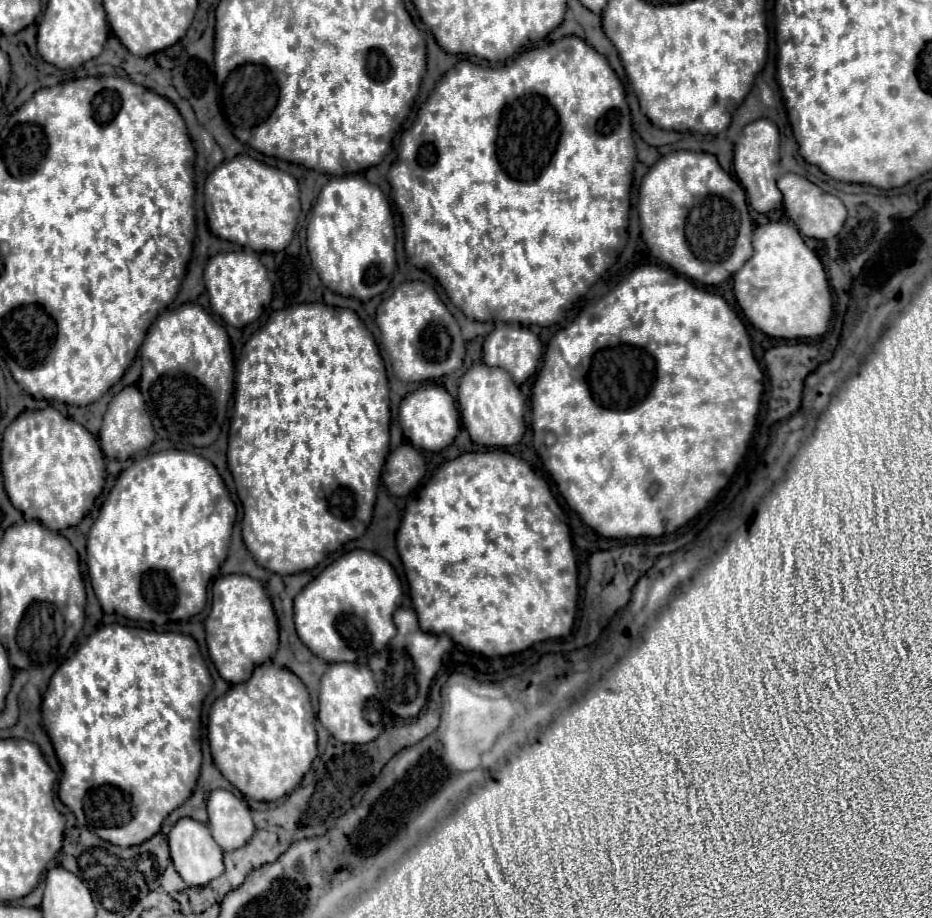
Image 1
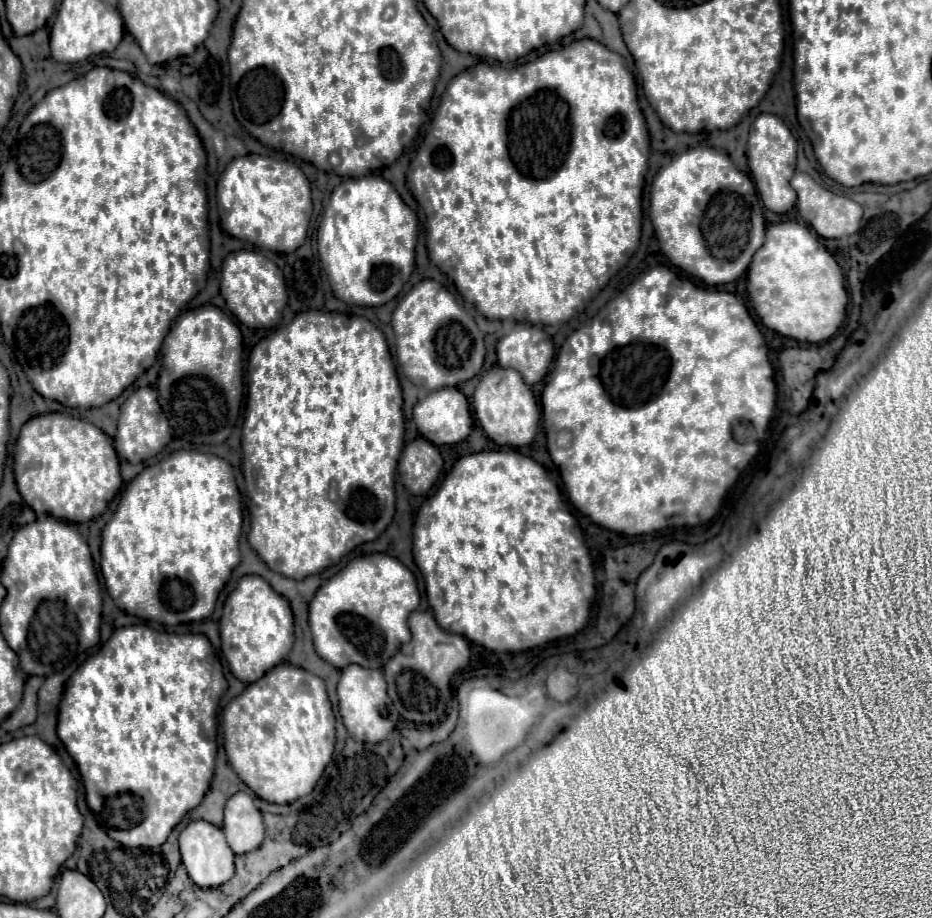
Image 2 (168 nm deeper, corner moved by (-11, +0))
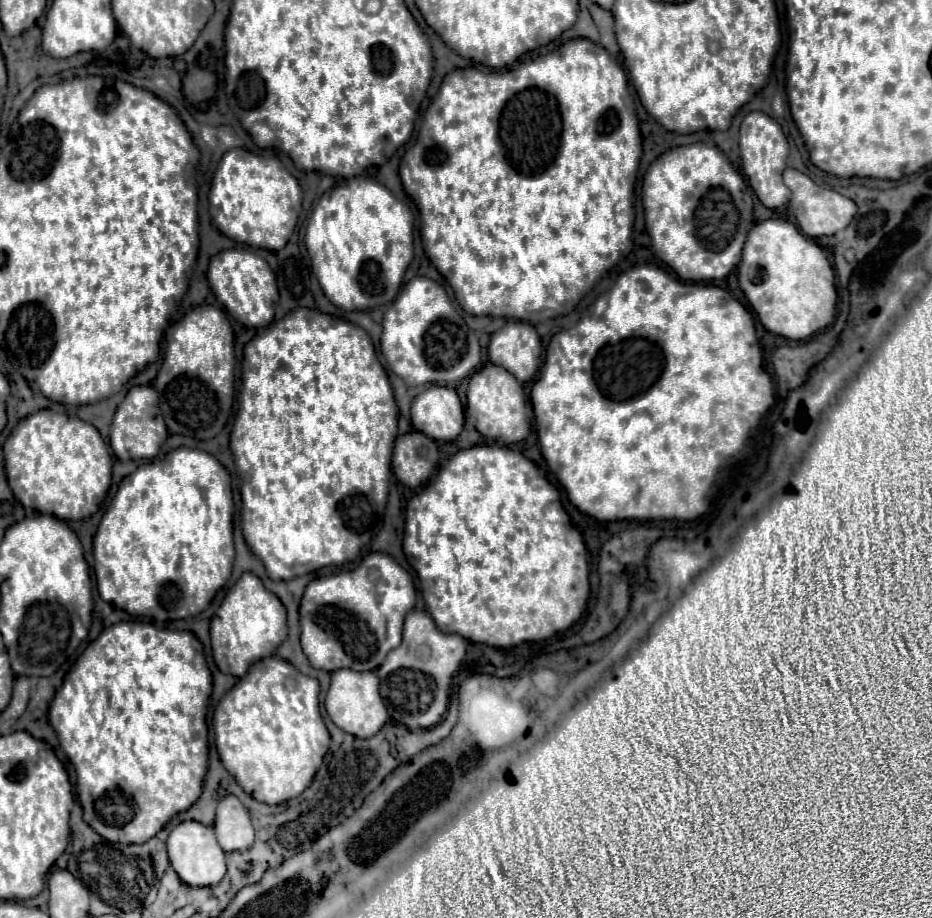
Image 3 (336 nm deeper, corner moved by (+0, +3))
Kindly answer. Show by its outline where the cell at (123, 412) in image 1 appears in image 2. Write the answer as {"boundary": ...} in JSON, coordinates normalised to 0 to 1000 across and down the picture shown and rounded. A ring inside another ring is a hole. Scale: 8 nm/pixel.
{"boundary":[[[151,422],[147,424],[130,443],[126,474],[123,474],[123,491],[130,500],[138,504],[151,504],[160,498],[166,498],[179,483],[183,480],[183,467],[173,441],[168,437],[168,424]]]}

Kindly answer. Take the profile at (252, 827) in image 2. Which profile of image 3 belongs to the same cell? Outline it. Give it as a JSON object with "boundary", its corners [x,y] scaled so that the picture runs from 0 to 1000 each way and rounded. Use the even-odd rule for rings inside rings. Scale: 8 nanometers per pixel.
{"boundary":[[[240,867],[232,880],[230,906],[240,928],[264,926],[273,917],[273,902],[266,882],[253,867]]]}

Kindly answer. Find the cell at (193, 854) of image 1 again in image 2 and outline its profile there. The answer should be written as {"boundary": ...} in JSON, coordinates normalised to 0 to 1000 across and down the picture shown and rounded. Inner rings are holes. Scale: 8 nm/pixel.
{"boundary":[[[205,894],[192,910],[192,923],[194,923],[194,938],[209,964],[214,964],[218,968],[235,966],[250,955],[252,929],[246,925],[237,901],[231,901],[222,894]]]}

